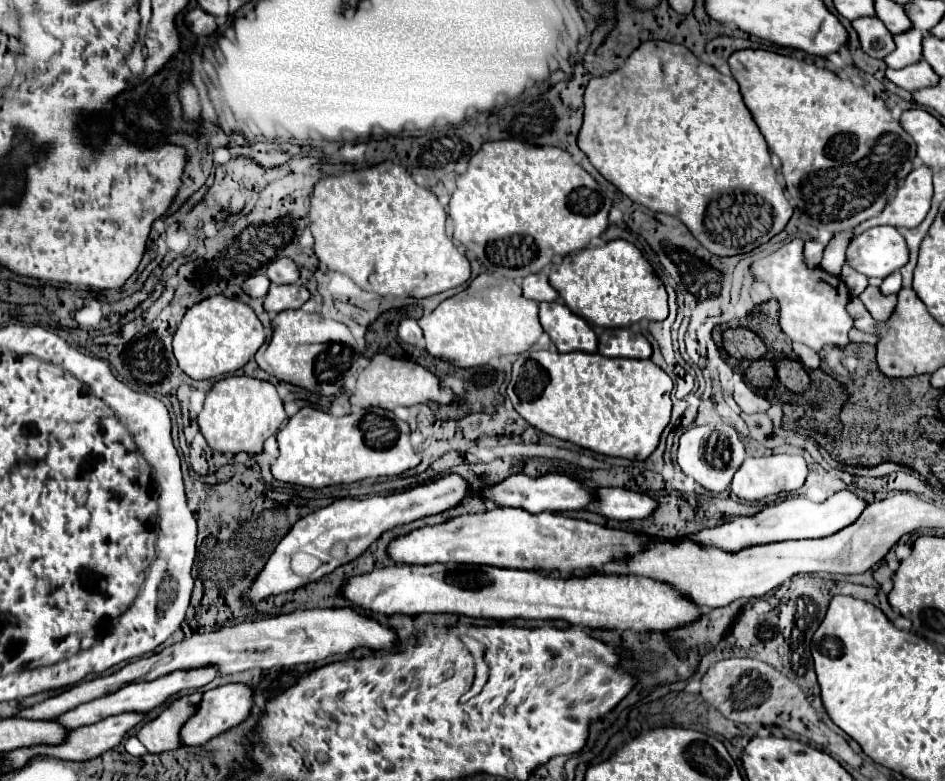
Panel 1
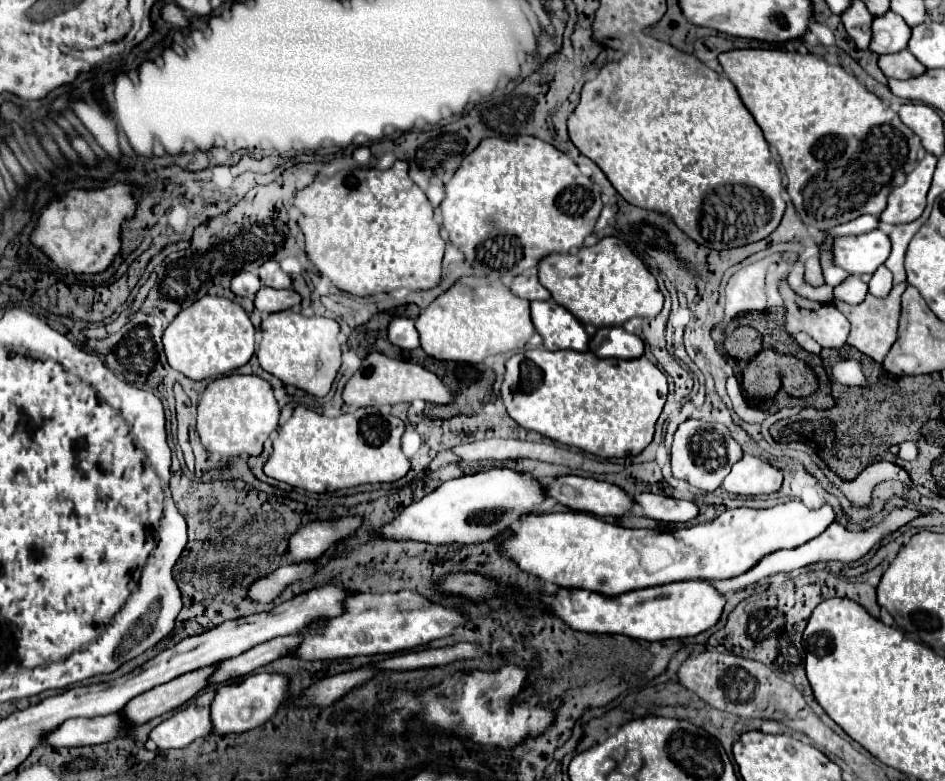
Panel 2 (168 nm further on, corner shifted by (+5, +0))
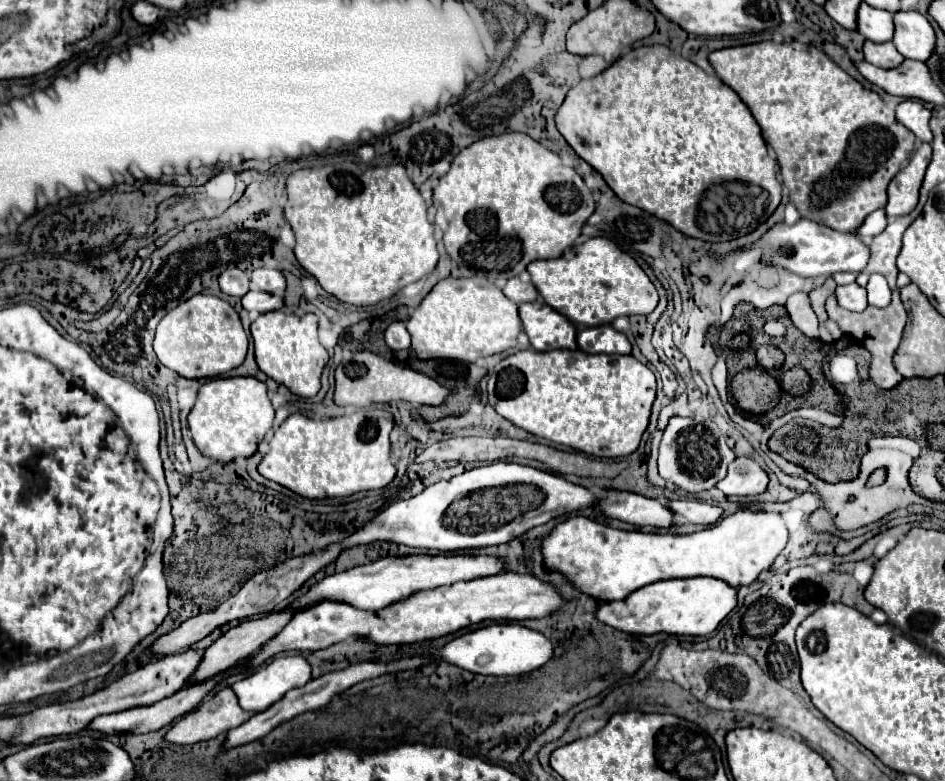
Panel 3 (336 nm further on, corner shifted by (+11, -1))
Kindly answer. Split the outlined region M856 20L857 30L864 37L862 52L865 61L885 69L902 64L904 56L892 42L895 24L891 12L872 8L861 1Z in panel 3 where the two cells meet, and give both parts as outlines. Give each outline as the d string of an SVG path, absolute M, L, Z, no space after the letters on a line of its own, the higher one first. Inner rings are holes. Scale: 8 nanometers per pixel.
M861 1L857 12L857 30L866 40L875 43L887 43L892 41L895 32L895 24L892 13L887 10L872 8L866 2Z
M864 39L862 52L864 60L881 68L896 68L902 64L904 56L897 51L892 41L887 43L875 43Z

